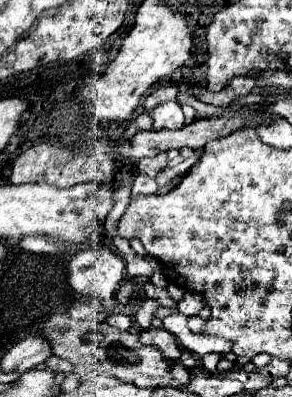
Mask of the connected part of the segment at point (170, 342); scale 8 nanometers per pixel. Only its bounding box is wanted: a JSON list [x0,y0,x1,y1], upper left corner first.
[139,329,181,361]

